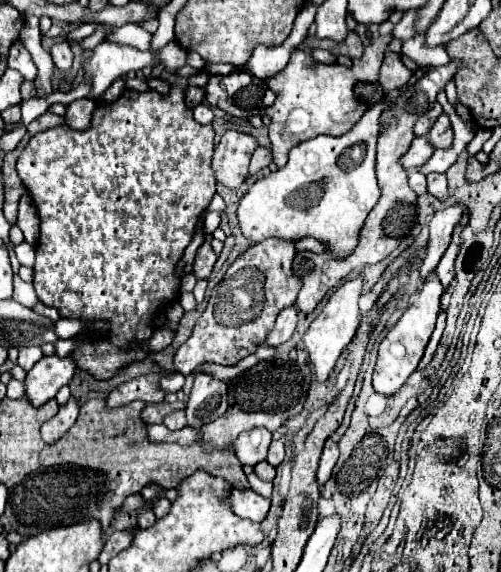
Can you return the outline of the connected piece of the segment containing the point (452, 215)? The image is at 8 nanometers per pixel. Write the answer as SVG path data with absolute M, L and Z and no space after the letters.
M456 202L454 206L448 206L448 208L442 208L438 210L432 220L430 220L430 240L428 240L428 248L426 248L426 258L422 262L422 268L420 268L420 274L422 278L426 278L434 268L436 264L440 262L442 254L446 252L448 244L450 244L450 238L452 238L452 232L456 228L456 224L460 222L462 218L462 212L464 212L464 204L462 202Z

